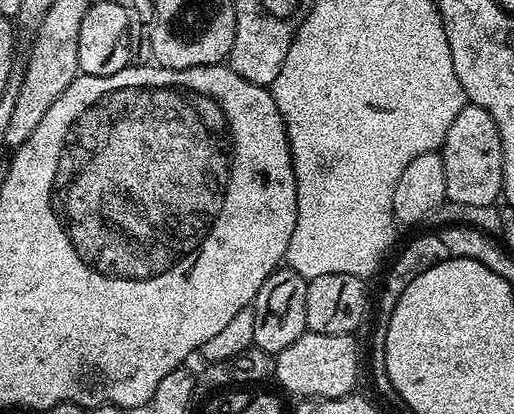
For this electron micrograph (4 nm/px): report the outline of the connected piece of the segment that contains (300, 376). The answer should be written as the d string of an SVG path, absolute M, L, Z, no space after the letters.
M305 331L287 350L276 353L273 362L273 376L278 380L293 398L339 398L348 396L357 384L357 344L352 335L319 334Z

